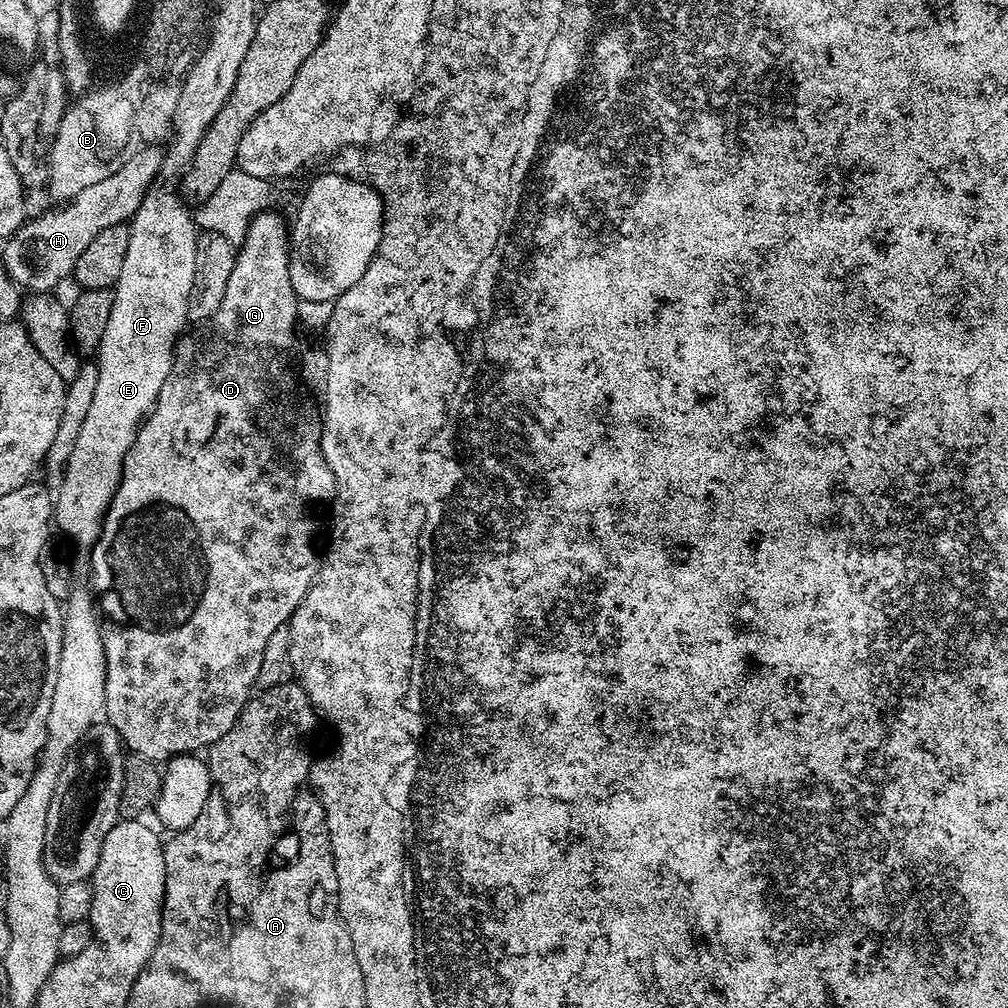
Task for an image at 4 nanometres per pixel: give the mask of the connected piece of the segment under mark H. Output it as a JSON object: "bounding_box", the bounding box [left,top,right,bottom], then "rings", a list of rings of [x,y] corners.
{"bounding_box":[2,146,153,294],"rings":[[[144,146],[131,151],[124,161],[119,163],[118,170],[101,175],[92,183],[85,183],[81,193],[57,212],[44,212],[24,221],[12,236],[3,241],[4,260],[2,266],[8,272],[8,279],[13,285],[21,284],[32,294],[48,294],[64,279],[71,277],[75,263],[82,255],[82,250],[106,227],[117,222],[127,221],[134,215],[142,198],[153,185],[153,180],[140,180],[136,176],[136,160],[144,156]]]}

